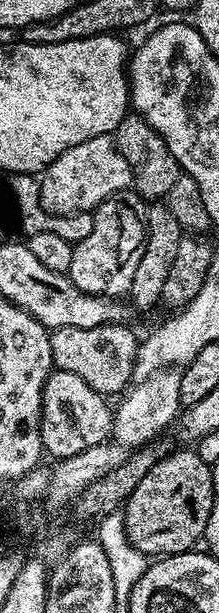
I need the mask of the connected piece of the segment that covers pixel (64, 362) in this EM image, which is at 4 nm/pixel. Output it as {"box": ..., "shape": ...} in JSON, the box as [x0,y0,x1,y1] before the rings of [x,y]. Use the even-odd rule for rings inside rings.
{"box":[50,323,139,397],"shape":[[[106,323],[92,329],[56,327],[50,331],[52,357],[57,370],[76,373],[102,395],[113,397],[117,391],[127,390],[130,375],[135,374],[134,362],[138,356],[139,336],[129,331],[129,326],[121,323]]]}

